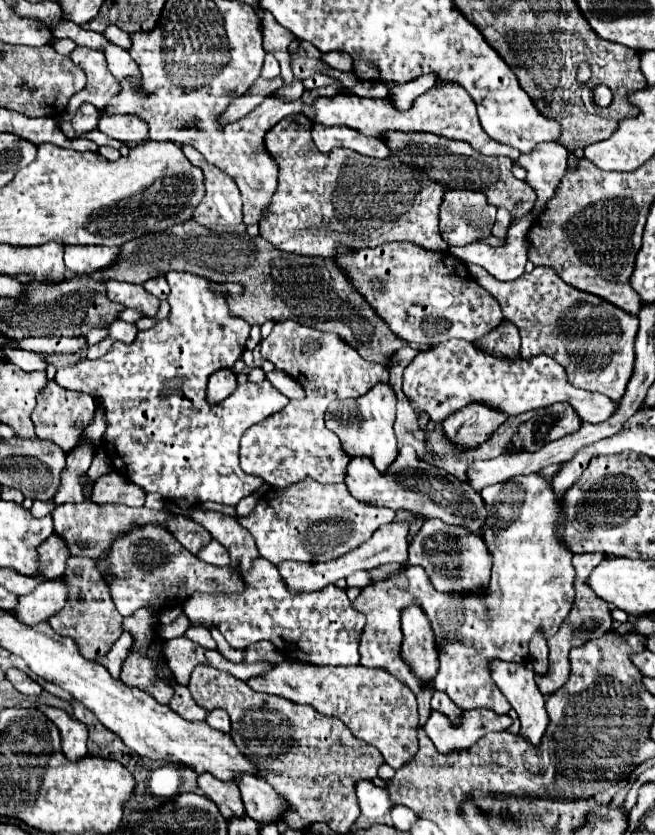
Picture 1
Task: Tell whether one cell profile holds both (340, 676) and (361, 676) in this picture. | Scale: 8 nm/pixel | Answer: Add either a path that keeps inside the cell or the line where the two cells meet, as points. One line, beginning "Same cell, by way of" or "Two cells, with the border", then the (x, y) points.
Same cell, by way of (351, 673)

